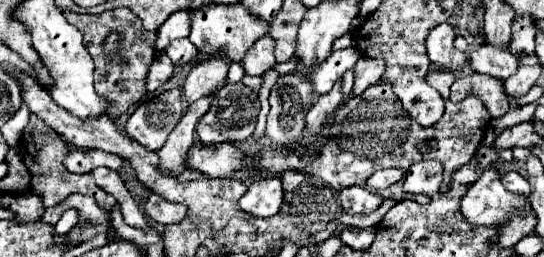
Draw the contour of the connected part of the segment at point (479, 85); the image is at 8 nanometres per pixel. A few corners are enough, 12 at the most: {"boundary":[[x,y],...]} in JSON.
{"boundary":[[480,73],[460,77],[450,101],[464,101],[470,91],[494,119],[508,111],[508,97],[498,79]]}

